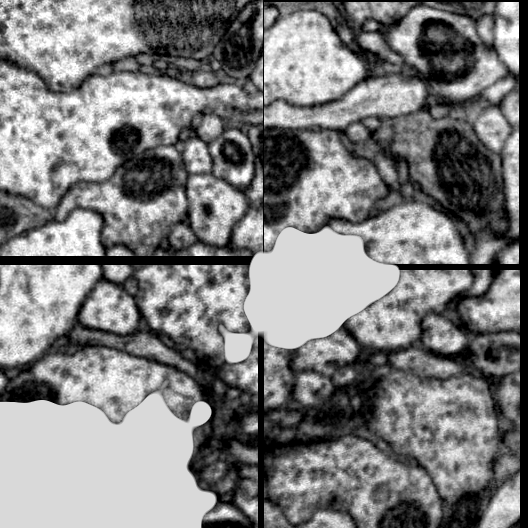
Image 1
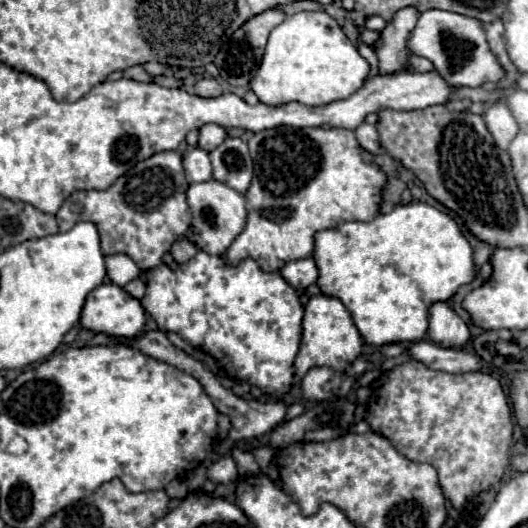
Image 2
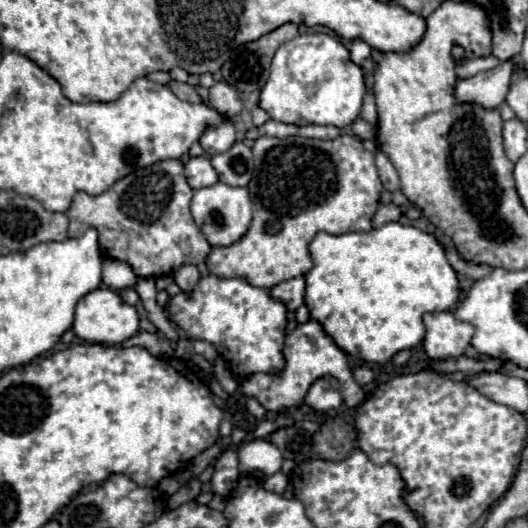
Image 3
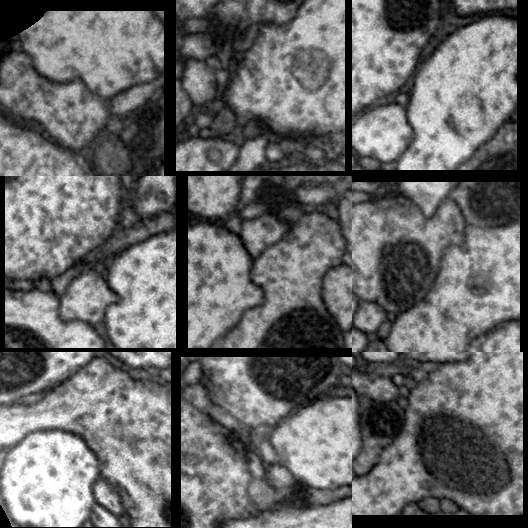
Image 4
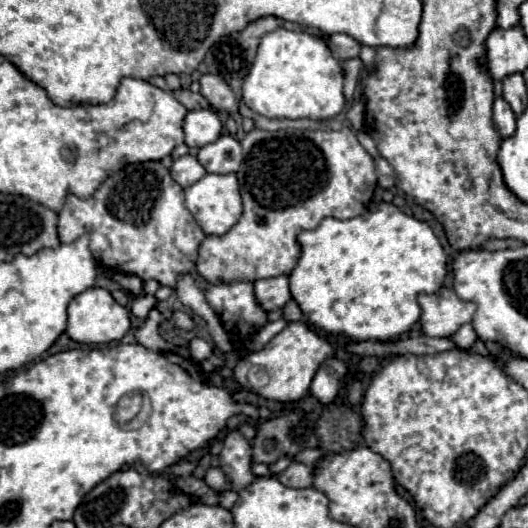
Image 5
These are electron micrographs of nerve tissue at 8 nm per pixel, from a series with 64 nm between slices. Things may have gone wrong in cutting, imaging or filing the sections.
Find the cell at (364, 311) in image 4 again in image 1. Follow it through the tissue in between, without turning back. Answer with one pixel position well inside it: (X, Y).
(196, 158)

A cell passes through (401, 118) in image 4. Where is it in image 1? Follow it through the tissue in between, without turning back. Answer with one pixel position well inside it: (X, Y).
(110, 307)

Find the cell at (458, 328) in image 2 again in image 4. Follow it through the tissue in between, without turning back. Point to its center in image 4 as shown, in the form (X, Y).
(86, 297)

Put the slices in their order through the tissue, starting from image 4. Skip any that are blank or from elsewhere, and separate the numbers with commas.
4, 5, 3, 2, 1

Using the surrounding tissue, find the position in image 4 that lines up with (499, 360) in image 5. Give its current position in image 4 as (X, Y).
(15, 277)

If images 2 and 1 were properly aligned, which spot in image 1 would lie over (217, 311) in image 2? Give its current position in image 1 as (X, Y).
(211, 311)

